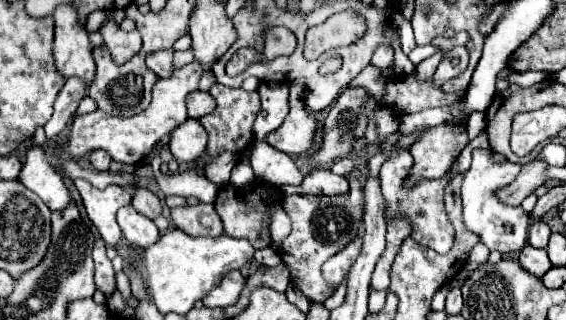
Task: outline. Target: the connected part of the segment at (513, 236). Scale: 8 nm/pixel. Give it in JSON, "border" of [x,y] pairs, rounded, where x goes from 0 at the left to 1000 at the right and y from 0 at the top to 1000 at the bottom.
{"border":[[[836,466],[836,509],[832,509],[832,528],[822,541],[818,584],[814,584],[816,678],[822,706],[839,722],[867,784],[885,784],[889,797],[913,791],[931,759],[935,672],[920,644],[906,647],[906,641],[885,634],[878,616],[878,597],[906,572],[917,534],[920,534],[920,516],[910,516],[899,503],[875,509],[867,466]]]}

